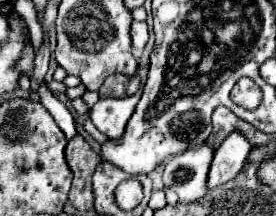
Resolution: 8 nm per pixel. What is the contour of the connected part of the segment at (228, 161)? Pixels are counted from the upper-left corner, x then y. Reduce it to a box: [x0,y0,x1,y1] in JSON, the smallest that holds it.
[208,132,252,188]

